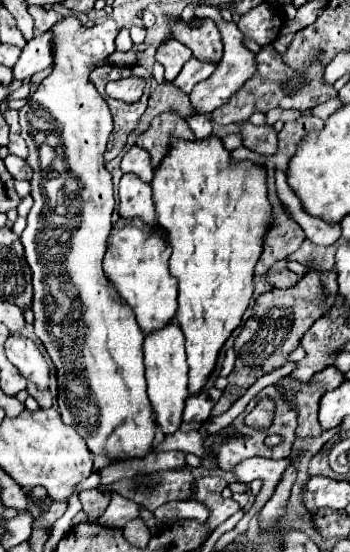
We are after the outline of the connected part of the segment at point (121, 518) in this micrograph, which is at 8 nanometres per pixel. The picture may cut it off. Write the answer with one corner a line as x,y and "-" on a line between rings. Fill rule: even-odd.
113,493
107,511
99,517
99,523
107,527
123,529
131,519
137,519
137,517
139,517
139,505
131,499
121,497
119,493

